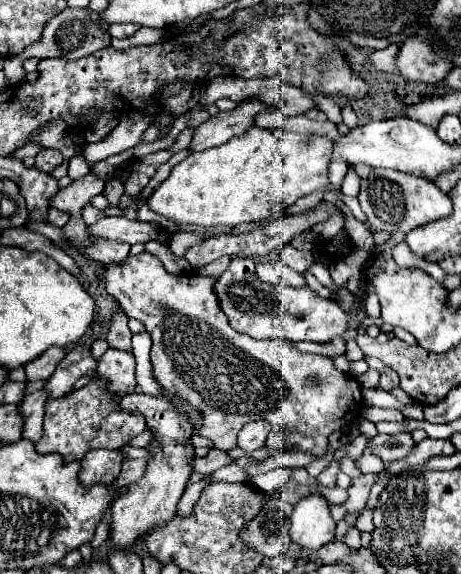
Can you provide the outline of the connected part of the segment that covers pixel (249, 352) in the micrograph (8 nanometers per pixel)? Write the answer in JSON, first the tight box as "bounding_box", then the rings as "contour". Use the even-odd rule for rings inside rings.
{"bounding_box":[104,251,362,459],"contour":[[[142,251],[140,255],[130,255],[124,263],[106,265],[104,277],[106,291],[118,301],[128,317],[144,323],[146,331],[152,337],[154,379],[168,393],[202,411],[204,423],[200,429],[196,429],[196,433],[212,439],[216,449],[234,449],[236,435],[248,421],[266,419],[272,423],[266,447],[280,451],[288,443],[292,445],[292,449],[310,451],[316,459],[320,459],[328,449],[328,435],[336,429],[344,429],[358,417],[362,409],[362,387],[352,375],[338,371],[330,357],[300,353],[290,341],[258,341],[234,331],[212,291],[216,279],[202,277],[198,273],[172,275],[164,269],[162,261],[148,251]],[[312,377],[318,377],[318,385],[310,383]]]}

